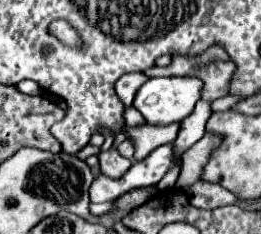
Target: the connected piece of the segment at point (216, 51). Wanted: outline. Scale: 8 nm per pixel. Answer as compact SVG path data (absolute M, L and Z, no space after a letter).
M219 44L209 46L205 52L197 56L181 56L175 54L171 64L165 68L151 68L145 70L147 76L197 76L203 80L203 98L217 100L227 94L233 76L235 76L235 62L227 54L227 50Z

